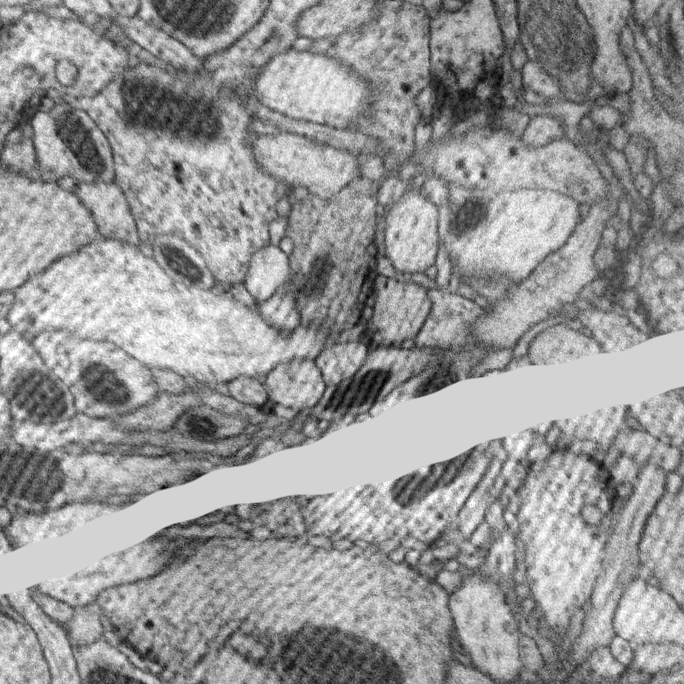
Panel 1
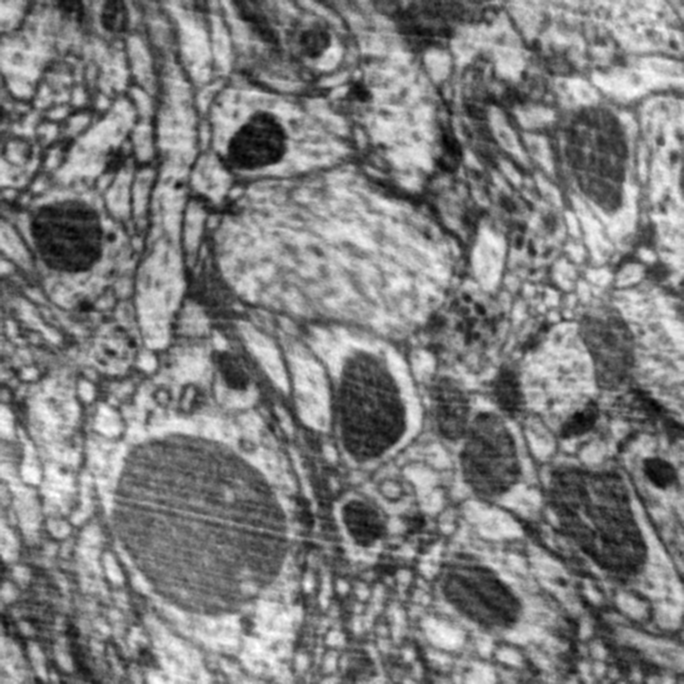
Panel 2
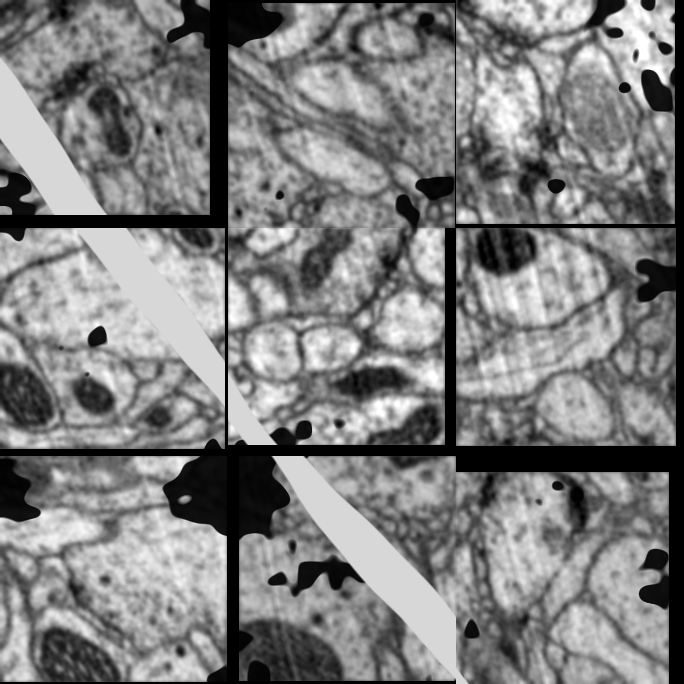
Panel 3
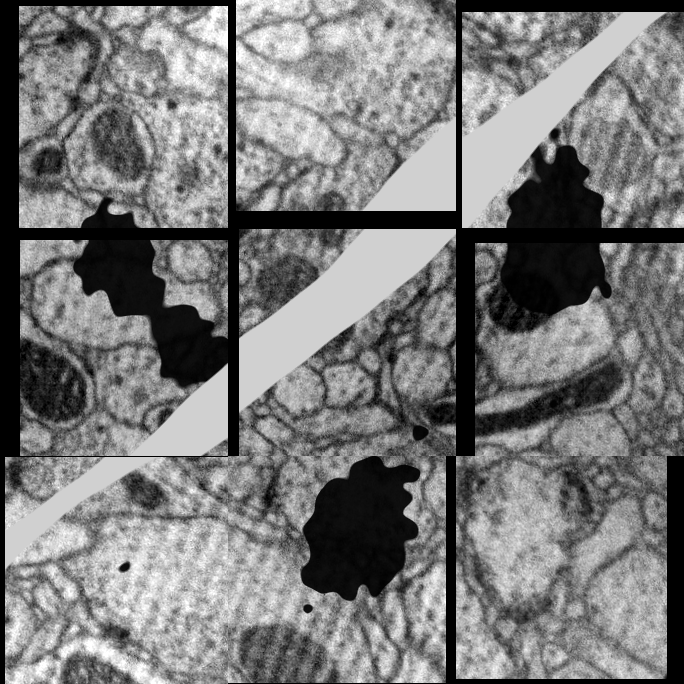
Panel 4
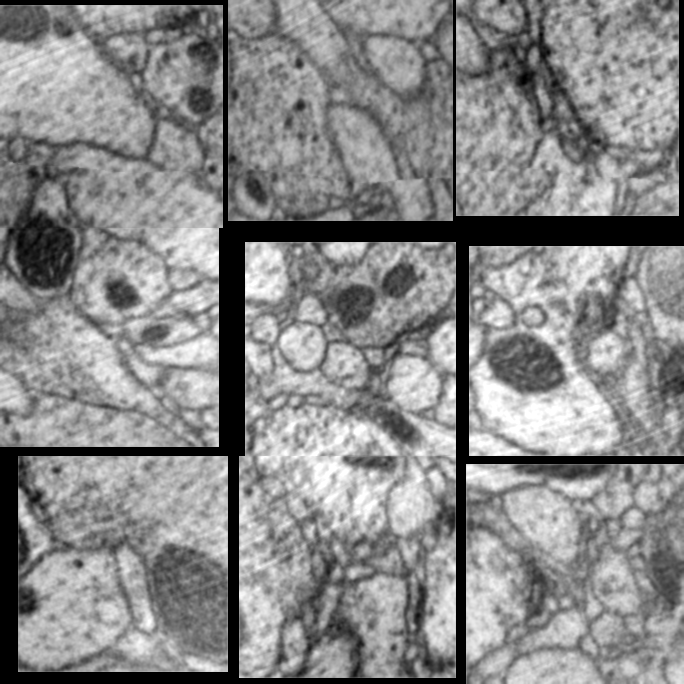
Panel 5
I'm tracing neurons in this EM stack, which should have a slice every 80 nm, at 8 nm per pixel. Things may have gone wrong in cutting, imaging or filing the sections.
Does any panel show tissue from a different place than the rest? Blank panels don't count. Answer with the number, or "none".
2

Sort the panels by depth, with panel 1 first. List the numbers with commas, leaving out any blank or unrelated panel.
1, 3, 5, 4

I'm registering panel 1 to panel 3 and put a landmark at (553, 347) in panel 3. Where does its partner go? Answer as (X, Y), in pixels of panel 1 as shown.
(525, 302)

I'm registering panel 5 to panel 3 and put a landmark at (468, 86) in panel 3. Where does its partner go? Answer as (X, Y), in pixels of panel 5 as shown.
(524, 158)

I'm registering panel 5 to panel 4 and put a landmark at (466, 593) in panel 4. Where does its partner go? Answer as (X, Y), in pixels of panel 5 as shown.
(398, 620)

